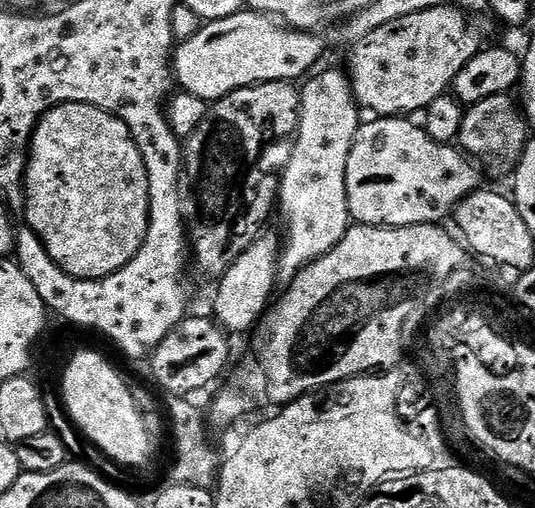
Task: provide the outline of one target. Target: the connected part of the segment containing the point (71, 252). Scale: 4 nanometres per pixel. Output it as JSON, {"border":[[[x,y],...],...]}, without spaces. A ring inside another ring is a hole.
{"border":[[[84,102],[57,103],[45,111],[35,129],[29,143],[28,163],[22,176],[22,204],[24,203],[25,224],[43,242],[44,248],[58,266],[77,281],[100,280],[124,268],[137,255],[144,243],[145,234],[149,229],[149,174],[146,173],[145,159],[141,156],[140,147],[133,139],[129,126],[118,116],[109,111],[98,109]]]}

